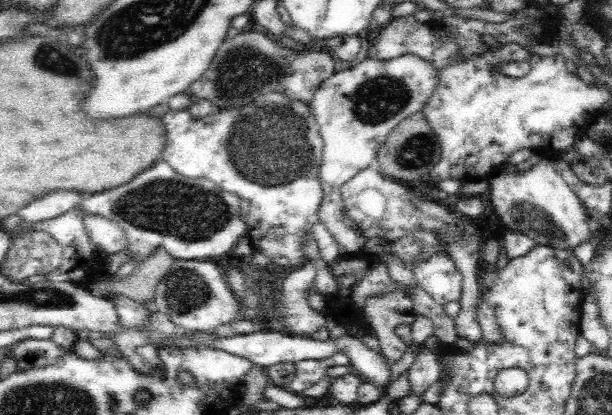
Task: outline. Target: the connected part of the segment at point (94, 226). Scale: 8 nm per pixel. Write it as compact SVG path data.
M84 213L83 225L91 243L101 245L108 254L119 251L128 243L126 233L111 219Z

